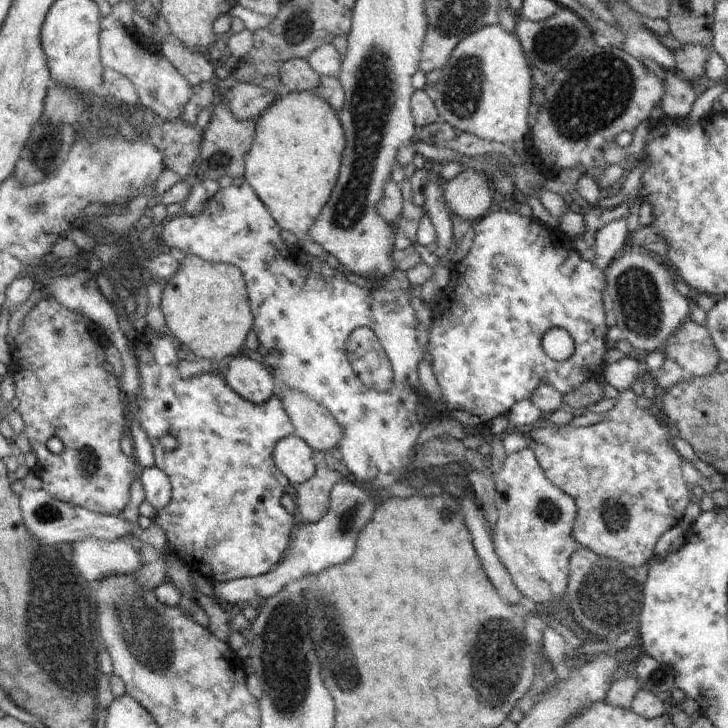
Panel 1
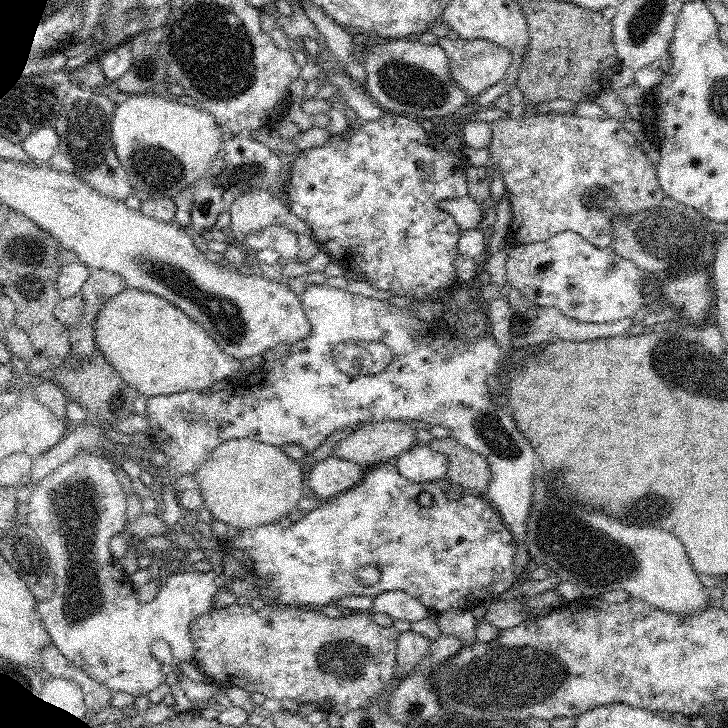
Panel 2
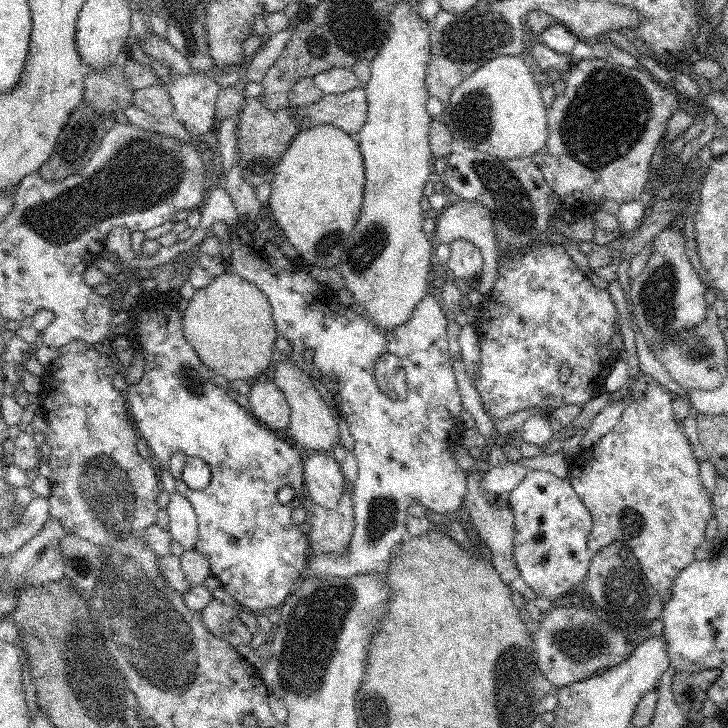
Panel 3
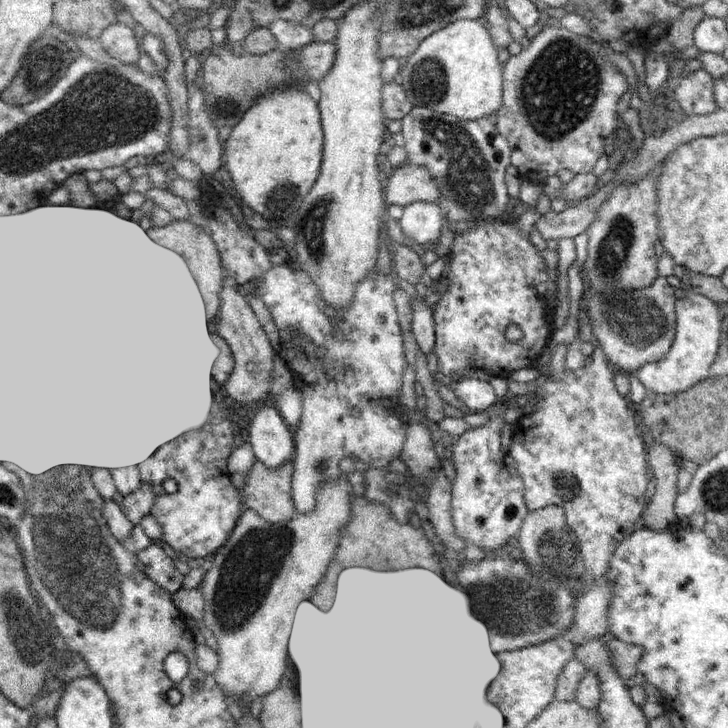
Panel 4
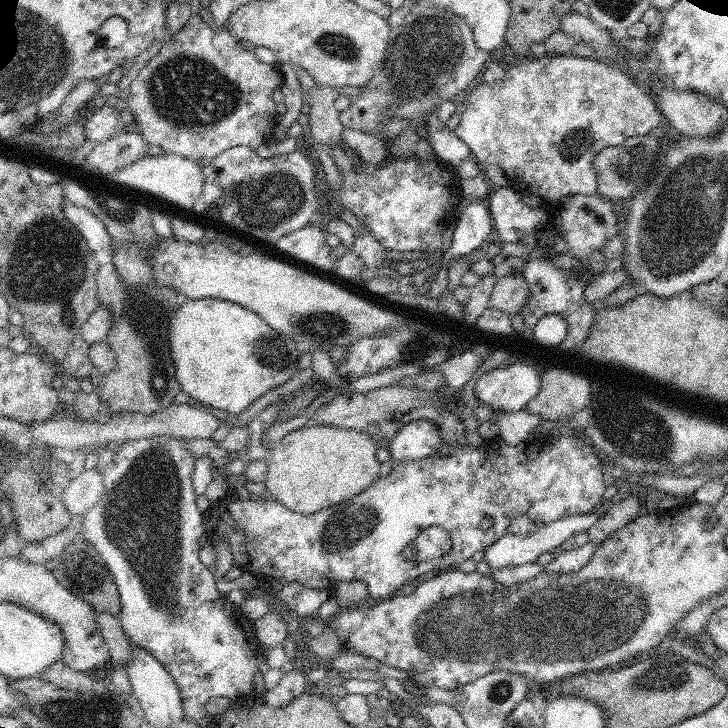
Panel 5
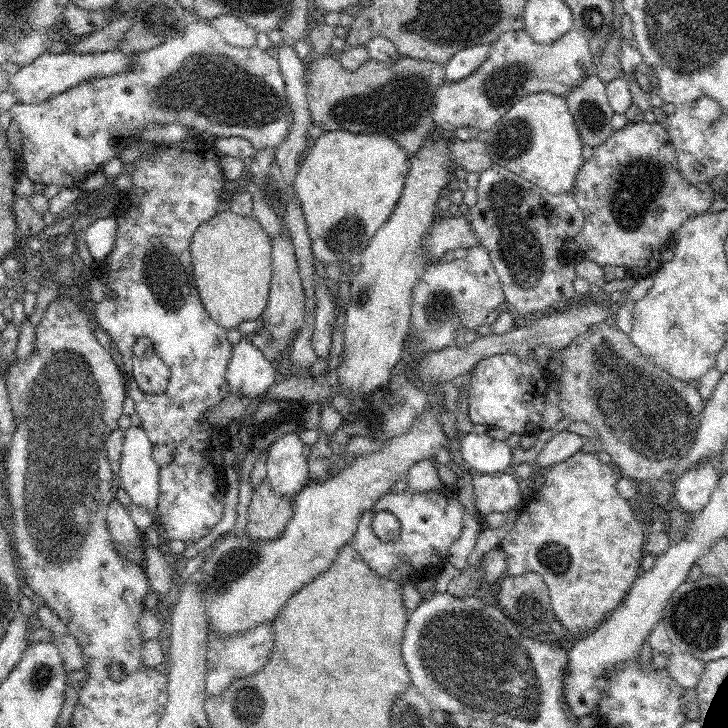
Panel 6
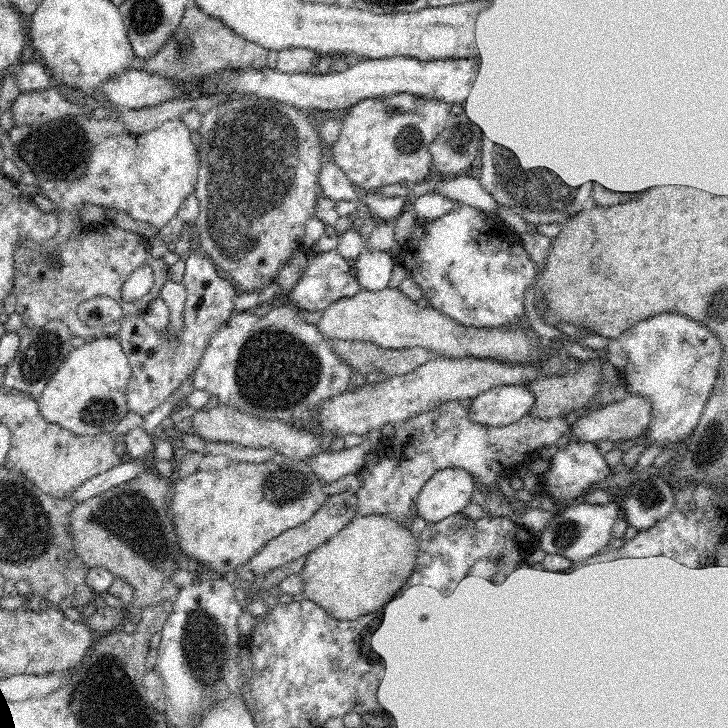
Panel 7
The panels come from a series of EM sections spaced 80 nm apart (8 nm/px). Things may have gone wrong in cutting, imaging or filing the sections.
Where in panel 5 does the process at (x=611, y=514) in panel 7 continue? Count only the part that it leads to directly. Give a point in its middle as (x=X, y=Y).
(x=512, y=549)

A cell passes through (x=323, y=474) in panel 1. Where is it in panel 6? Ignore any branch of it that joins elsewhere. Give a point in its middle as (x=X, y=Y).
(x=268, y=515)

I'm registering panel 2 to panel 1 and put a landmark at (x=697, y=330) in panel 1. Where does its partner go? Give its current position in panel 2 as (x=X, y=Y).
(x=470, y=46)

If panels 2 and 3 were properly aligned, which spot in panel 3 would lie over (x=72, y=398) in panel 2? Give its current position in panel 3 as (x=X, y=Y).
(x=234, y=130)

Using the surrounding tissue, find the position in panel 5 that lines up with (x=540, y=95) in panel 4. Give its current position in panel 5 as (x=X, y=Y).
(x=190, y=108)

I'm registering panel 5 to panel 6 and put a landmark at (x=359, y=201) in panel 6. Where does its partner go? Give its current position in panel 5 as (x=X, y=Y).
(x=244, y=344)

